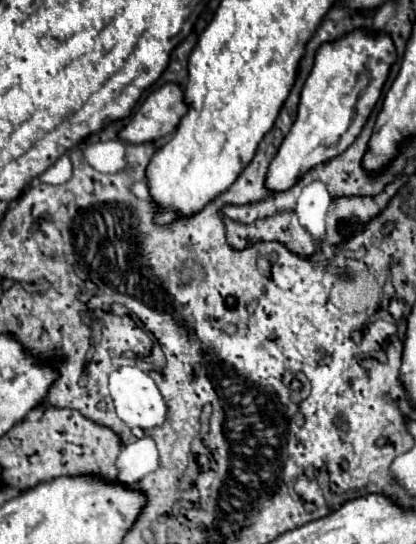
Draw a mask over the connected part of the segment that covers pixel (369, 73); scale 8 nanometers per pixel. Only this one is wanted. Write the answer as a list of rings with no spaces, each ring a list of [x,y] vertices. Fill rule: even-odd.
[[[354,31],[334,43],[324,43],[314,61],[314,69],[304,83],[298,117],[282,141],[266,173],[266,189],[280,193],[294,187],[306,171],[326,163],[346,151],[362,131],[370,109],[380,99],[388,71],[396,61],[396,49],[388,33]]]

